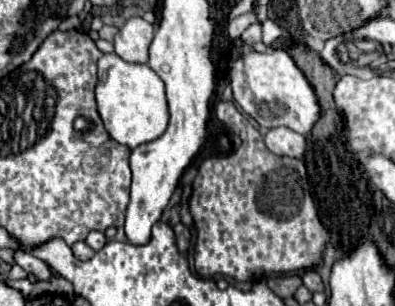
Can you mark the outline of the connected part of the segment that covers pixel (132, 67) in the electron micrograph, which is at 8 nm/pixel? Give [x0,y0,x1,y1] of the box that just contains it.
[94,53,168,149]

